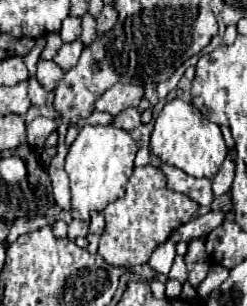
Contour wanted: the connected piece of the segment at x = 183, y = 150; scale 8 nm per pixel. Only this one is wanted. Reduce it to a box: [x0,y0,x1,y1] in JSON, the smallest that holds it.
[149,99,227,179]

